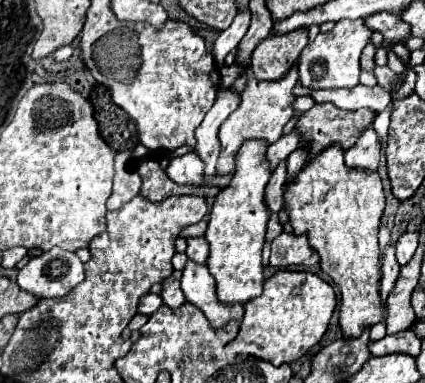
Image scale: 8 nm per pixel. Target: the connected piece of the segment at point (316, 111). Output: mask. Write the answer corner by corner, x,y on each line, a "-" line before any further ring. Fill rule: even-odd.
316,104
300,116
296,128
302,130
302,144
312,144
310,156
314,156
330,144
340,144
348,150
374,118
376,114
368,108
348,112
334,104

